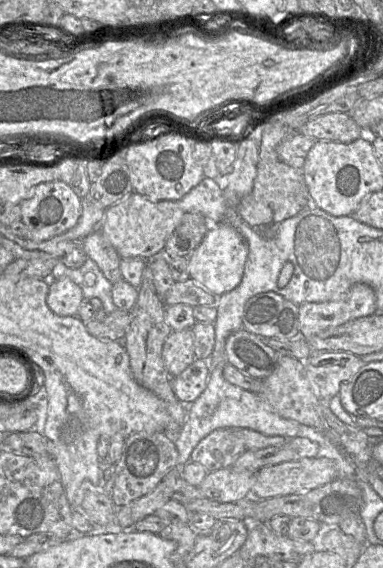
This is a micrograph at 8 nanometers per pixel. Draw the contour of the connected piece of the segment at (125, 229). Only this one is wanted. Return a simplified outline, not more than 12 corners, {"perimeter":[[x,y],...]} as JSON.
{"perimeter":[[133,191],[105,210],[101,232],[121,258],[163,253],[177,201]]}

